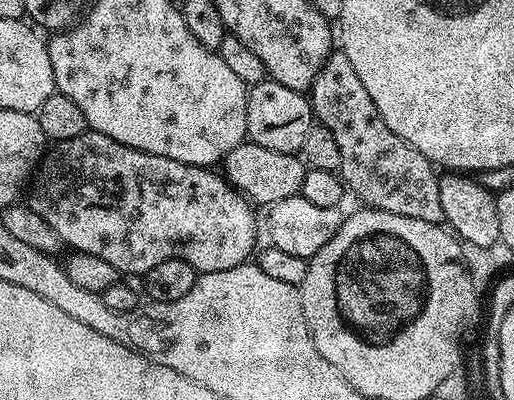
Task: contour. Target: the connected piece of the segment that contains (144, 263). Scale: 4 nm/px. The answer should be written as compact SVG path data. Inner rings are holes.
M94 131L82 133L73 139L56 141L44 152L39 167L33 174L25 201L33 211L37 211L37 215L41 215L41 219L45 219L45 223L49 223L49 227L53 227L53 231L57 231L57 235L63 240L64 246L68 250L97 255L101 259L105 259L105 263L113 263L113 267L123 275L127 275L127 273L146 275L150 269L157 267L157 263L165 263L165 259L181 259L185 263L189 263L200 274L209 275L213 271L225 271L244 264L250 258L247 256L251 252L252 256L257 249L257 244L255 245L256 210L246 197L242 197L237 190L228 185L226 177L202 165L177 163L173 159L165 159L161 155L153 155L140 149L131 149L128 145L122 145L109 139L109 135L101 135Z

